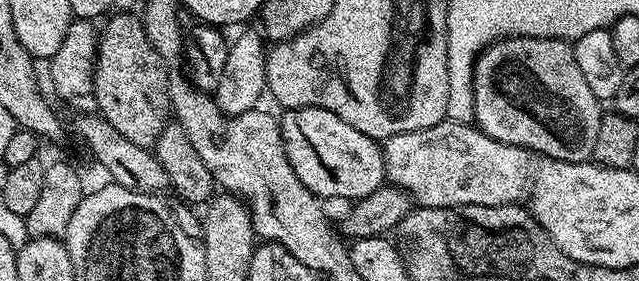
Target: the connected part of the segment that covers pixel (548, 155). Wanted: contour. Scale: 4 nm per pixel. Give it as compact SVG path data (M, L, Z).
M510 35L507 39L498 39L496 43L485 48L477 56L473 65L473 119L476 126L480 127L484 135L489 135L495 141L524 147L530 153L536 153L546 160L558 159L564 163L588 163L593 159L593 150L595 149L595 137L599 137L599 125L603 114L602 100L591 93L591 88L587 86L587 77L579 70L579 65L575 61L573 52L573 43L564 39L548 39L547 37L527 37L526 35Z

